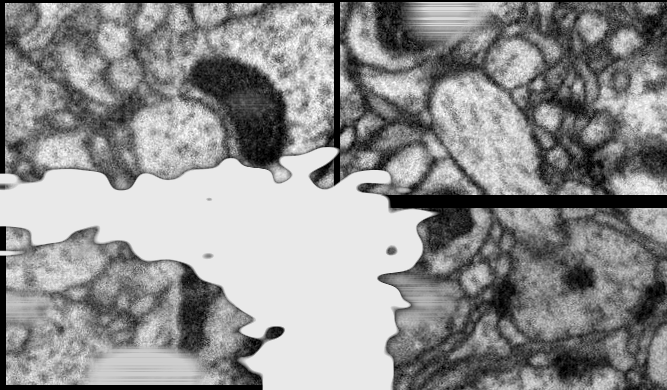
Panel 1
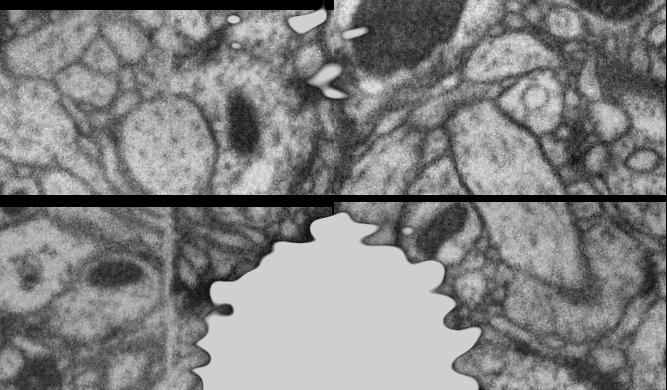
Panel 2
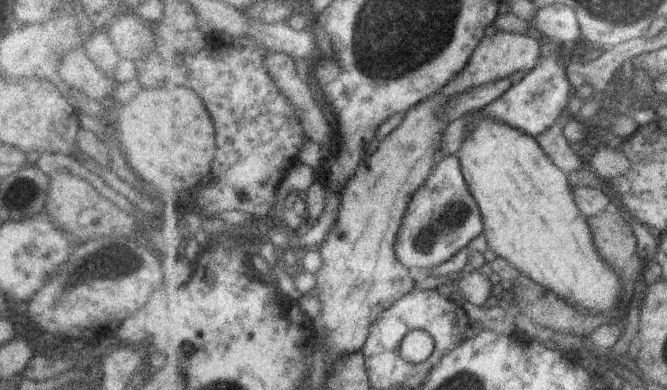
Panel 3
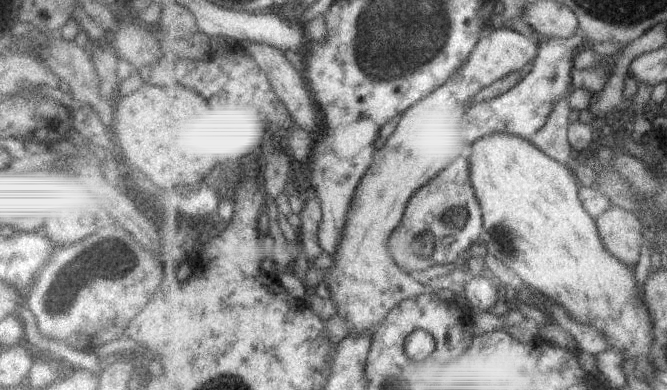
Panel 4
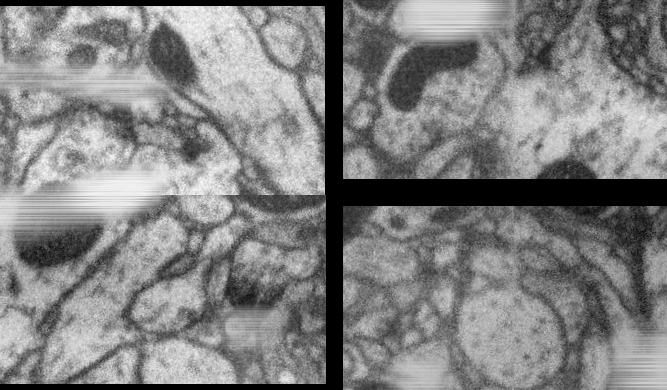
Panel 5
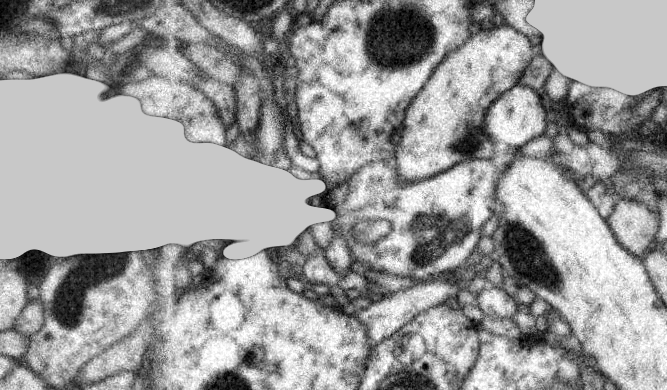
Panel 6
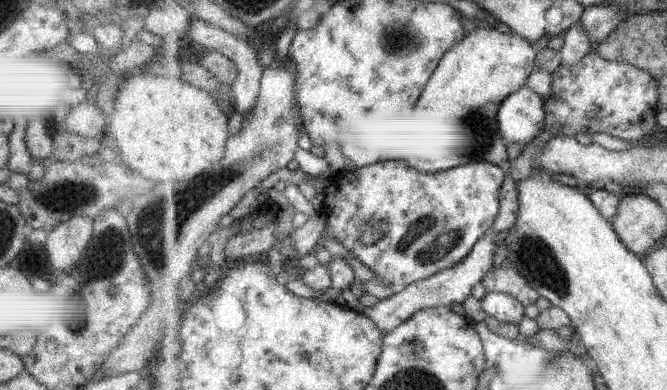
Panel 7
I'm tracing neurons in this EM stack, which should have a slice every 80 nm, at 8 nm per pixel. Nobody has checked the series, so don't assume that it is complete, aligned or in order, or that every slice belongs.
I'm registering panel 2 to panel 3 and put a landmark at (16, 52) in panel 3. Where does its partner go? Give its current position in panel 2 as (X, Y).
(16, 61)

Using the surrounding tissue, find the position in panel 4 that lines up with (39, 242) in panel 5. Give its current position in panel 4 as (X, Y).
(381, 53)

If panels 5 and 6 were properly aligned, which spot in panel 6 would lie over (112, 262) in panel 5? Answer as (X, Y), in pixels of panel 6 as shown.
(454, 73)

